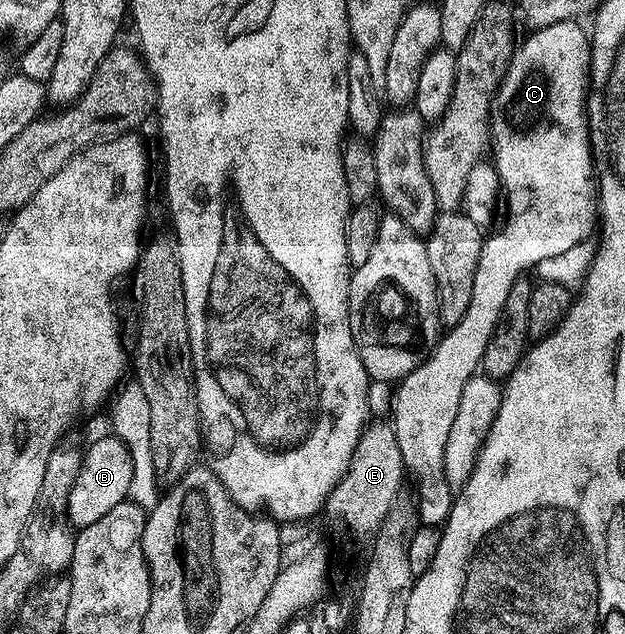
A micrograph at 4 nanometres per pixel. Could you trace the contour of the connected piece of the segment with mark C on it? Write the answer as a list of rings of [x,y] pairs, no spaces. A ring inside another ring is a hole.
[[[578,20],[562,21],[561,23],[553,23],[553,27],[541,27],[540,29],[528,32],[528,37],[524,41],[522,38],[521,44],[516,48],[514,56],[511,57],[511,62],[507,65],[507,71],[503,76],[502,83],[499,84],[499,89],[495,93],[489,110],[489,137],[493,142],[493,153],[495,149],[493,164],[495,170],[499,172],[499,184],[502,192],[505,194],[505,209],[507,205],[507,209],[511,214],[508,215],[503,229],[497,230],[492,237],[490,234],[484,240],[481,247],[479,266],[473,275],[473,291],[469,299],[469,307],[465,307],[465,315],[461,319],[461,323],[450,326],[440,336],[439,340],[435,342],[434,349],[428,353],[425,360],[408,377],[398,382],[393,389],[393,424],[395,426],[397,447],[401,447],[404,470],[415,475],[415,483],[419,491],[419,493],[417,492],[419,520],[425,525],[442,526],[446,522],[447,516],[451,513],[452,503],[455,502],[456,494],[453,492],[453,486],[445,479],[445,467],[443,466],[445,439],[449,439],[449,427],[453,427],[453,418],[457,415],[457,403],[461,403],[461,391],[465,391],[465,383],[471,377],[476,376],[477,370],[480,368],[483,356],[485,355],[485,347],[489,343],[489,339],[497,327],[497,319],[505,307],[505,299],[509,295],[509,287],[513,287],[513,283],[517,278],[524,276],[528,271],[534,270],[535,265],[541,263],[541,259],[553,259],[553,255],[562,255],[564,251],[569,251],[569,247],[588,240],[592,236],[591,232],[597,229],[597,218],[599,217],[597,174],[591,156],[591,131],[587,123],[587,94],[589,92],[589,78],[591,75],[591,42],[588,30],[586,28],[583,30],[579,25],[582,24]]]

